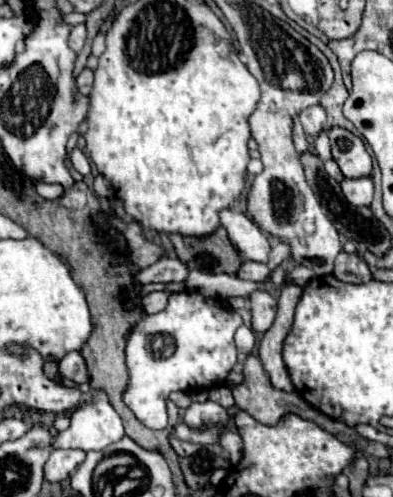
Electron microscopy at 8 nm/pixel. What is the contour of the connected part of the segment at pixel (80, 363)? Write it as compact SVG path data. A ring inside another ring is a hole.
M67 353L67 357L63 357L59 361L59 375L63 379L69 379L77 385L85 383L89 377L87 377L87 369L85 369L85 361L81 357L81 353Z

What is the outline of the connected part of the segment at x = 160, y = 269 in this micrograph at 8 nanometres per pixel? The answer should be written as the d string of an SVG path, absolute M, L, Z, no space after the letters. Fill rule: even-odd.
M171 257L159 259L155 265L141 269L137 273L139 283L171 283L171 281L185 281L189 277L191 269L187 263Z

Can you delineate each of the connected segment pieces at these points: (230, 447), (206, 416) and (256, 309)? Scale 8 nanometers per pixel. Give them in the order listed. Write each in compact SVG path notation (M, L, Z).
M227 429L227 433L223 435L223 441L221 441L221 447L229 455L231 465L235 467L241 461L241 457L243 457L243 441L241 441L239 433L233 433L233 431Z
M213 401L191 403L191 407L185 413L185 423L191 427L203 427L203 425L211 425L211 423L225 425L227 423L227 409L223 409L221 405L217 405Z
M263 289L251 293L249 299L251 299L253 331L267 333L271 329L275 317L277 317L277 299L271 293L263 291Z

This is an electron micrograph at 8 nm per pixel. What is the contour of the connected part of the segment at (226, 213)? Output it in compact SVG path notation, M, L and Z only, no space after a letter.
M223 209L219 211L219 221L227 229L227 237L243 261L267 261L271 245L263 231L245 213Z

